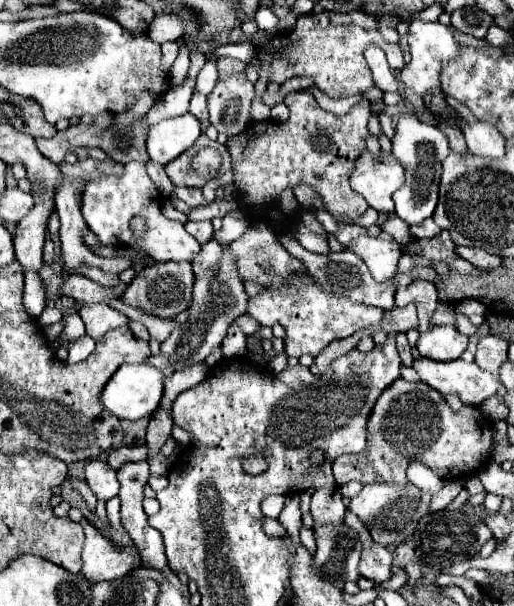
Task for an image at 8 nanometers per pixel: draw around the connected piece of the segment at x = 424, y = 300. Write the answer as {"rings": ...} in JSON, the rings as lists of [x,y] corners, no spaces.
{"rings":[[[414,281],[412,285],[398,289],[396,305],[398,307],[406,307],[408,303],[418,305],[418,313],[420,313],[418,331],[424,333],[424,329],[430,327],[430,317],[432,317],[436,305],[438,305],[436,285],[432,281]]]}

